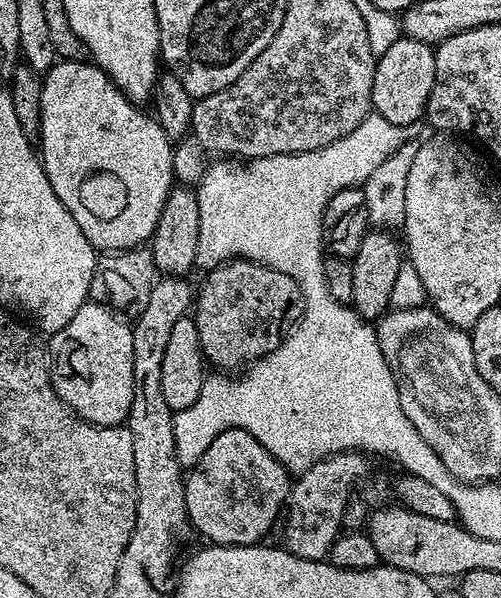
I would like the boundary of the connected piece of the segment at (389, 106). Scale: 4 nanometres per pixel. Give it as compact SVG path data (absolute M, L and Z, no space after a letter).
M401 39L392 41L383 52L381 49L374 66L370 99L373 111L388 118L388 122L396 126L414 123L425 117L426 103L432 94L436 78L434 48L425 44L423 40Z

